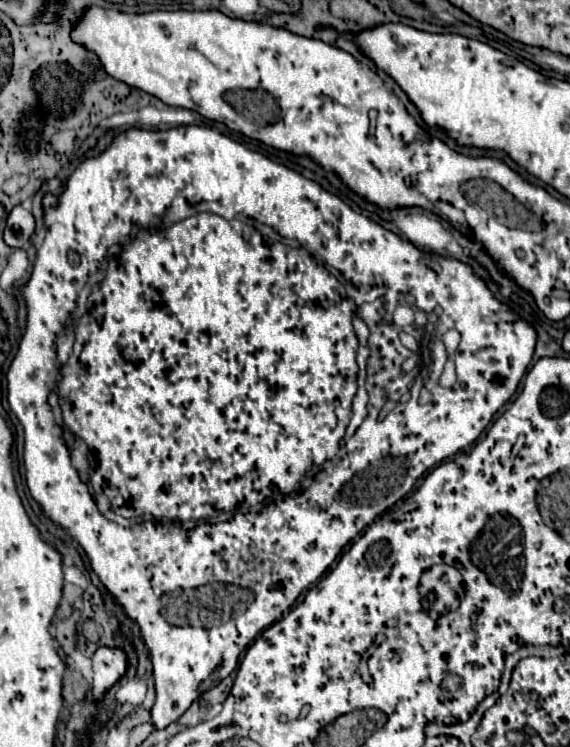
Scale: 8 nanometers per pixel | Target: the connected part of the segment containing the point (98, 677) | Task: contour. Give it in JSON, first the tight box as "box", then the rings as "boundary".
{"box":[93,647,127,703],"boundary":[[[99,647],[93,655],[93,701],[101,703],[105,693],[125,675],[127,671],[127,653],[123,649]]]}

